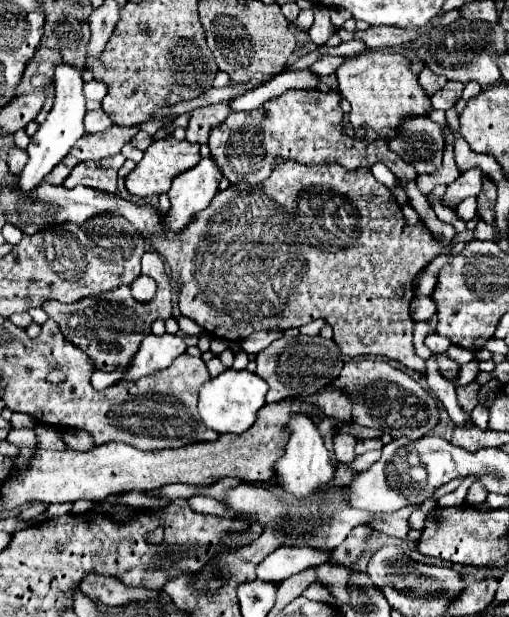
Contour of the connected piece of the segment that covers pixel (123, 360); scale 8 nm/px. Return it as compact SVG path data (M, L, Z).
M145 253L141 259L142 274L157 281L157 293L153 301L141 303L131 297L131 291L127 285L121 285L119 289L107 291L103 295L95 297L83 297L75 303L59 303L59 301L47 301L41 305L41 309L53 319L61 333L71 341L75 347L79 347L87 357L93 359L95 369L111 373L117 369L123 369L131 363L135 349L143 341L145 335L151 333L151 325L157 319L169 319L171 317L171 283L165 275L163 261L157 253Z

